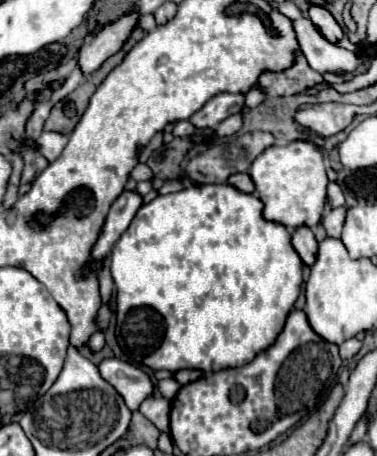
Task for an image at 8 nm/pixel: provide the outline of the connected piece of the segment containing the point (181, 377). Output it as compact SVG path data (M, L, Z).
M185 369L185 371L177 371L175 375L173 375L173 379L177 381L177 383L181 383L181 385L187 385L187 383L191 383L191 381L195 381L197 377L201 377L203 373L201 371L191 371L191 369Z

